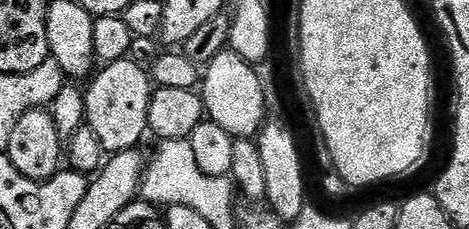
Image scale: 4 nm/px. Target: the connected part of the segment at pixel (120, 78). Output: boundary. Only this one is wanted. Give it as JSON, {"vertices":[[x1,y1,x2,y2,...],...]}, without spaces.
{"vertices":[[128,58,104,65,100,71,88,81,89,88,84,89,86,125,95,130,95,135,105,147,106,153,138,147,142,143,140,140,149,132,147,110,151,106,155,87,150,73]]}

